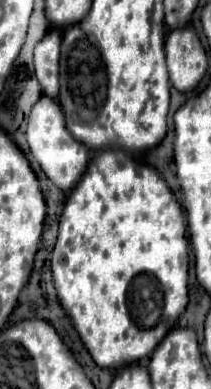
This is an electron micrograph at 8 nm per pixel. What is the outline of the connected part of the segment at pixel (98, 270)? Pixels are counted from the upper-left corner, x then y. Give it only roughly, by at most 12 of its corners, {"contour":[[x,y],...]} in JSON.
{"contour":[[97,153],[51,271],[101,369],[187,309],[185,215],[161,175]]}

